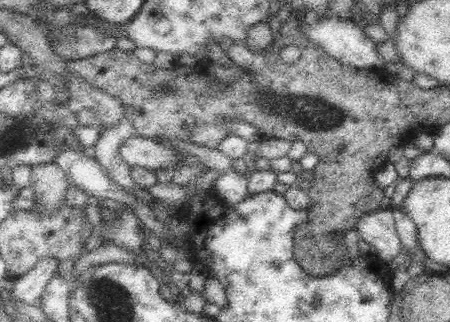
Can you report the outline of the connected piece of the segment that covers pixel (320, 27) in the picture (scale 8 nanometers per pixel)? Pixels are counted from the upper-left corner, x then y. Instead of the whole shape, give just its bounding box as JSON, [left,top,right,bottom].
[301,16,385,73]

